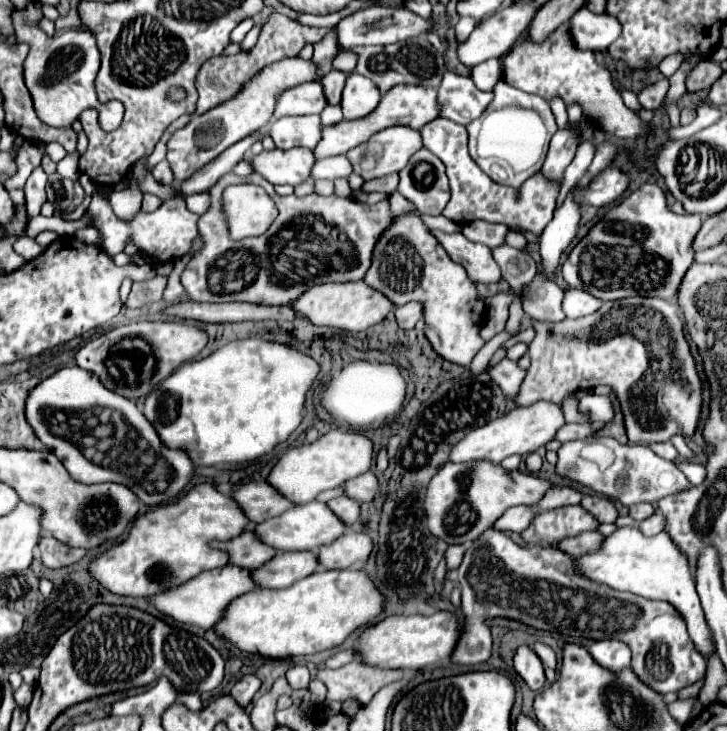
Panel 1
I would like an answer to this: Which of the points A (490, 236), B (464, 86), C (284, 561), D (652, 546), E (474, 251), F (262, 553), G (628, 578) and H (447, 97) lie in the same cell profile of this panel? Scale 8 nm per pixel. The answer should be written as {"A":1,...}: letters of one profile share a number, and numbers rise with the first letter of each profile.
{"A":1,"B":2,"C":3,"D":4,"E":5,"F":6,"G":4,"H":2}

